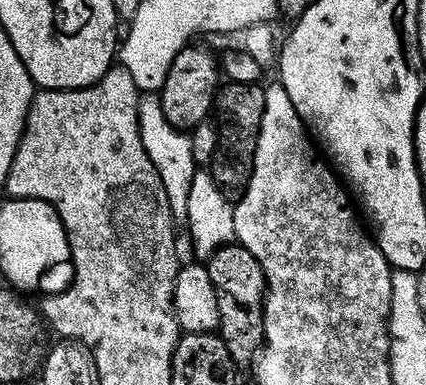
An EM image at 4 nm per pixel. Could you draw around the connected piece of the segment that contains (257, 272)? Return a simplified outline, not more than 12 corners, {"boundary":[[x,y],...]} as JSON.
{"boundary":[[224,244],[207,267],[234,364],[265,342],[263,266]]}

